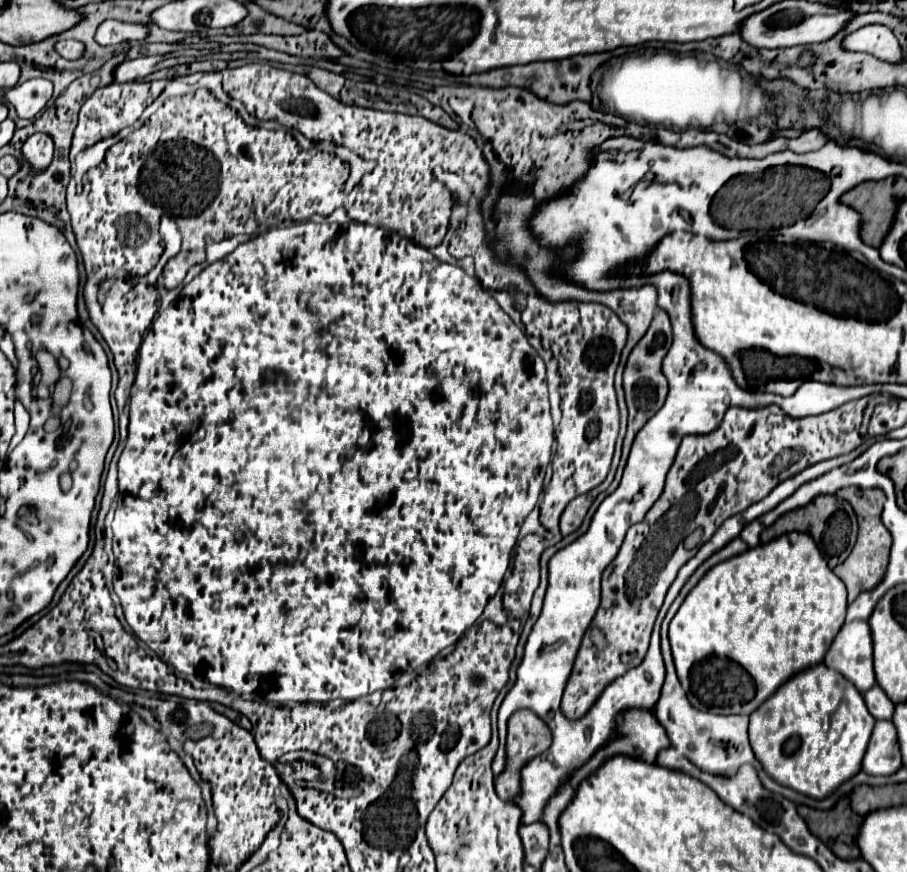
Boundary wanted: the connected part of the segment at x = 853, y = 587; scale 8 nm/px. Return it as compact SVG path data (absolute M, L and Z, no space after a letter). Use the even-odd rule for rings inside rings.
M842 489L840 491L846 501L850 501L850 505L854 507L856 511L856 517L858 517L858 541L850 553L850 557L838 565L834 569L834 573L844 581L844 585L848 587L848 603L852 603L860 593L864 591L870 591L874 589L886 575L886 567L888 567L888 559L890 559L890 533L888 529L882 525L880 521L880 513L882 513L882 505L886 501L884 493L880 493L878 489L868 489L868 491L862 491L862 489Z

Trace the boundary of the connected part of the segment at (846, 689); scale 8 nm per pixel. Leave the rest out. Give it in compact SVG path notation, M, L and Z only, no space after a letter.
M820 663L804 673L798 673L792 681L788 681L788 685L780 687L768 701L764 701L764 705L750 715L748 733L756 759L776 783L820 801L830 797L844 781L860 773L874 725L876 719L868 713L864 697L856 691L856 687L838 671Z

